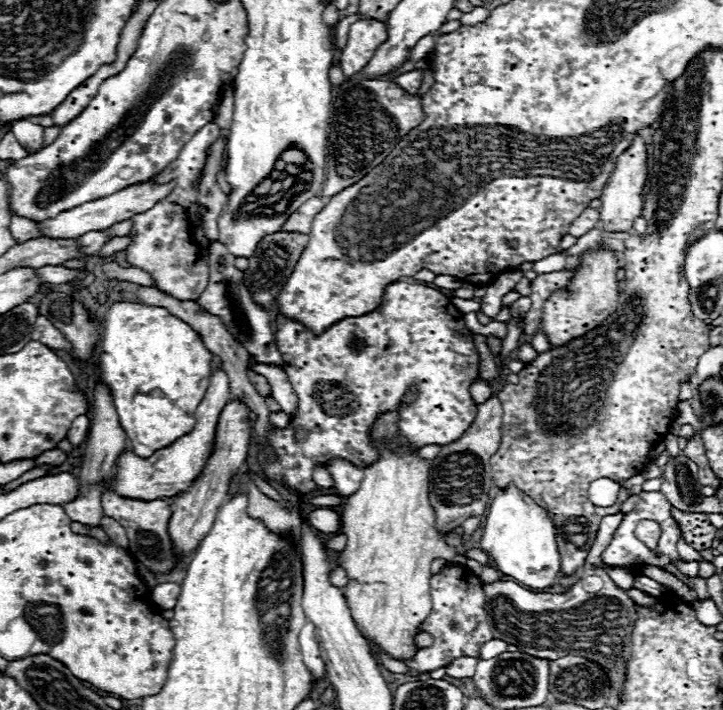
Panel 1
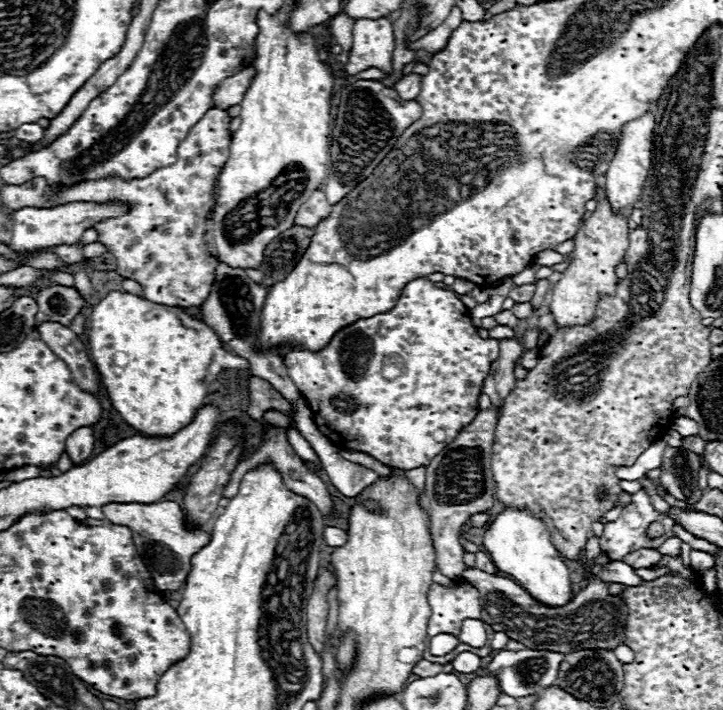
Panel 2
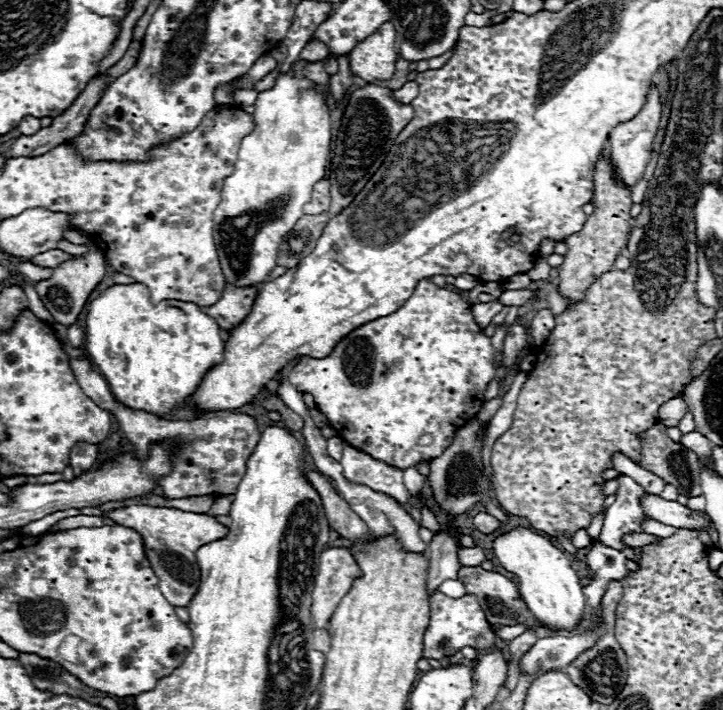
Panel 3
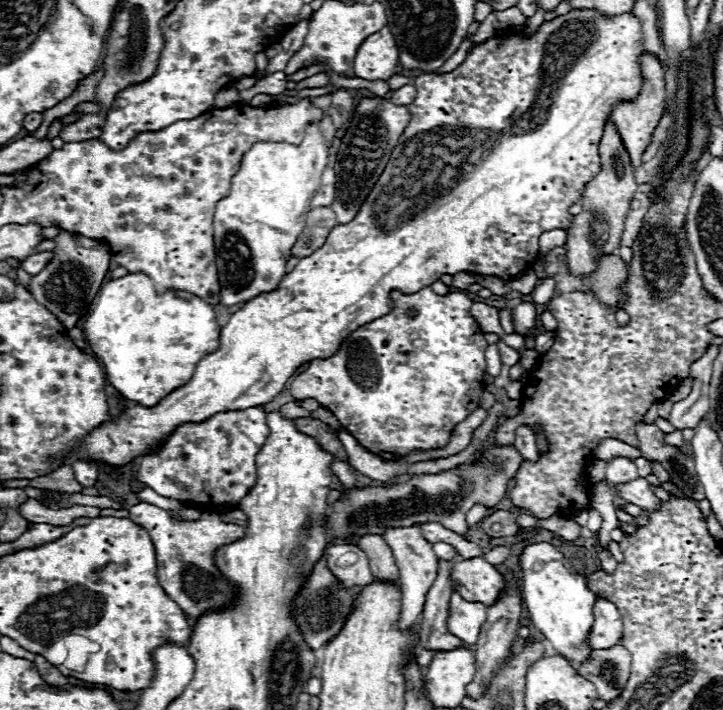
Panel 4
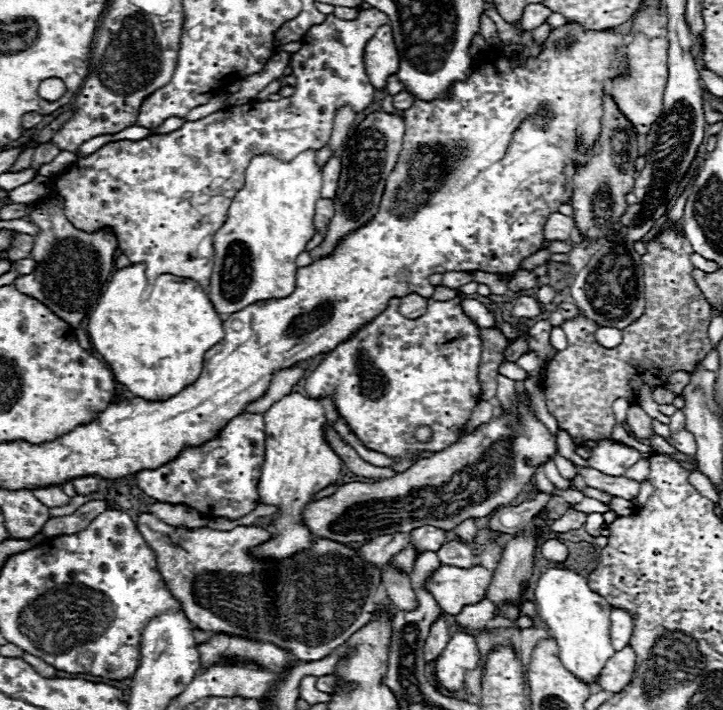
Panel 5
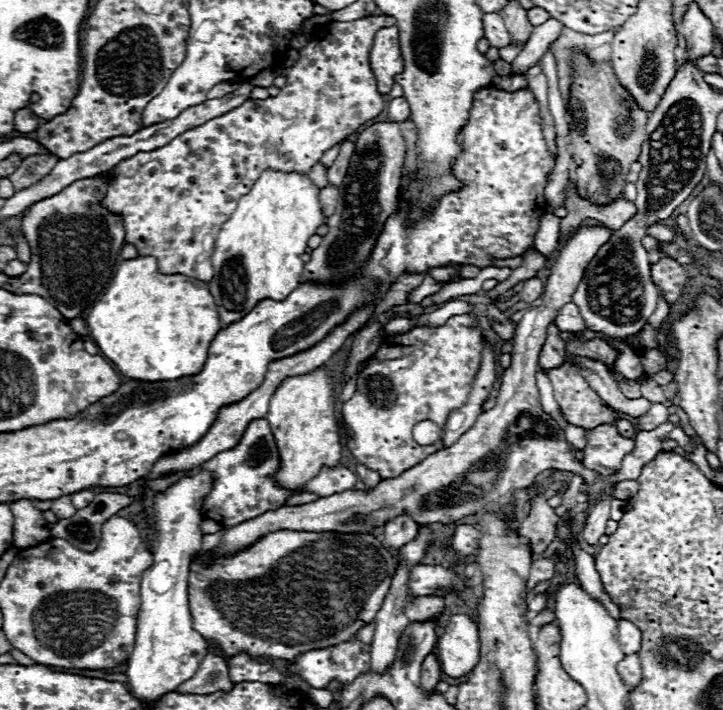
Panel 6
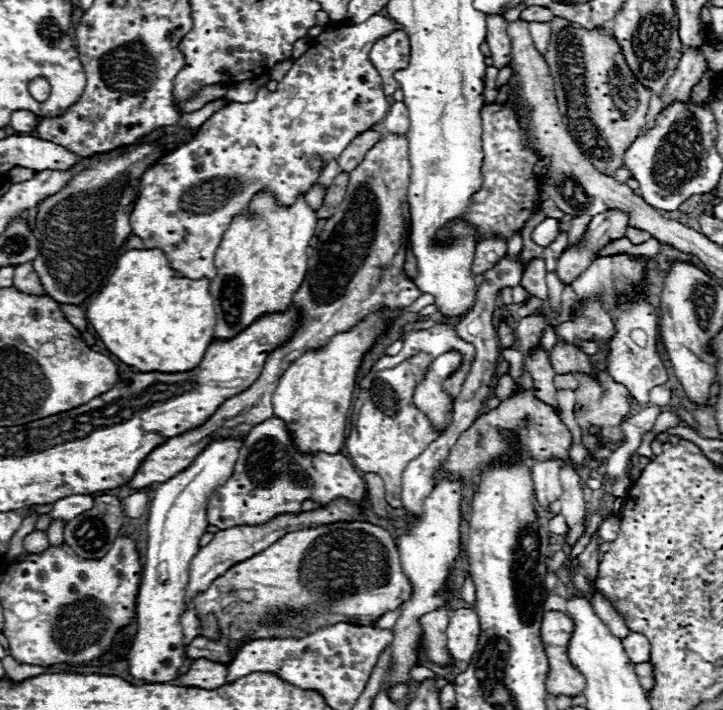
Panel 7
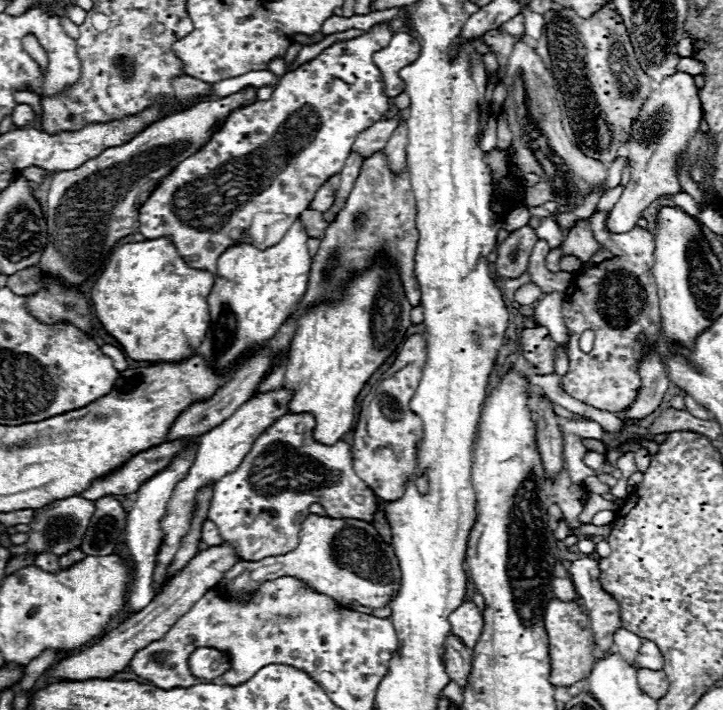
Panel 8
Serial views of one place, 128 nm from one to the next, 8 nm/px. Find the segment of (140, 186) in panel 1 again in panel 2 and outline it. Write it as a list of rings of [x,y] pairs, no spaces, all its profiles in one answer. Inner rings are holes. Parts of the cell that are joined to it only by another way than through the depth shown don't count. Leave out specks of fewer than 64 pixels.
[[[72,202],[56,208],[22,208],[10,216],[12,220],[12,238],[10,248],[16,252],[54,248],[60,244],[78,244],[84,230],[92,228],[96,222],[106,218],[116,218],[128,212],[126,204],[92,204],[92,202]]]

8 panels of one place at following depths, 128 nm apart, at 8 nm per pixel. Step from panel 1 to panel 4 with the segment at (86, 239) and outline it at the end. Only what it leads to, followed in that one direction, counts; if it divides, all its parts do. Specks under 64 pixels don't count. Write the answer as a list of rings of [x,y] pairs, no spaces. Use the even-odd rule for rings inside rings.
[[[52,252],[32,254],[32,256],[28,256],[28,258],[22,262],[22,270],[26,270],[28,274],[38,274],[38,272],[48,264],[50,258],[52,258]]]

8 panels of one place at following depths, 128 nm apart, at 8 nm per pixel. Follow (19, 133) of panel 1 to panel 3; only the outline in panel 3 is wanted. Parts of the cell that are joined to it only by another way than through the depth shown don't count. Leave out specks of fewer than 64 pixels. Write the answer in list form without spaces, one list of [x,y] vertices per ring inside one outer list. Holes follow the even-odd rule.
[[[26,116],[26,118],[22,118],[22,122],[18,124],[18,130],[20,130],[22,134],[36,134],[40,128],[42,128],[42,126],[40,126],[40,120],[34,118],[34,116]]]

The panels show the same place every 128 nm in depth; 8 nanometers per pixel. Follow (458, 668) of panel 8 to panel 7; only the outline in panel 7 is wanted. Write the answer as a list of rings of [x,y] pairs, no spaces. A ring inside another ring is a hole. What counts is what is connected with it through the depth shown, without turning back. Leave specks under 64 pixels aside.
[[[440,608],[436,612],[430,612],[420,618],[422,628],[424,628],[424,652],[426,658],[442,668],[454,666],[454,658],[446,648],[446,626],[448,626],[450,610]]]

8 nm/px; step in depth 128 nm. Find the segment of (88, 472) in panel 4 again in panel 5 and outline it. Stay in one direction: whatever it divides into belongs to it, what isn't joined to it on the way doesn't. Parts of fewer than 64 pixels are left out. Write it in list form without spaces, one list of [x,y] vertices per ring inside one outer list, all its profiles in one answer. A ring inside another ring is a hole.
[[[98,476],[76,478],[76,480],[74,480],[74,490],[76,490],[78,494],[92,494],[92,492],[98,490],[98,482],[100,482]]]

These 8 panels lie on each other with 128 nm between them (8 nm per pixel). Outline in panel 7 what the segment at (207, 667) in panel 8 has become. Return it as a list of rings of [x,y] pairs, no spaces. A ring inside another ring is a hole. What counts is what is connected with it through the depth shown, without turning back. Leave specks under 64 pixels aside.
[[[334,522],[334,524],[322,524],[322,526],[316,526],[316,528],[306,528],[306,530],[298,530],[298,532],[288,532],[288,534],[282,536],[278,542],[274,542],[272,546],[268,546],[264,552],[260,552],[260,554],[256,554],[256,556],[252,556],[252,558],[248,558],[248,560],[244,560],[244,562],[232,566],[224,576],[216,578],[216,580],[210,584],[210,588],[208,588],[206,592],[198,594],[198,596],[192,600],[190,606],[196,608],[200,614],[214,612],[214,614],[218,616],[218,620],[220,620],[220,634],[222,634],[222,636],[220,636],[218,642],[212,642],[212,640],[202,638],[202,636],[194,638],[194,640],[190,642],[190,646],[188,646],[188,656],[190,656],[192,660],[206,658],[206,660],[212,660],[212,662],[230,662],[230,660],[234,658],[234,652],[236,652],[236,646],[234,646],[234,644],[246,638],[246,628],[254,628],[254,638],[252,638],[252,640],[256,640],[256,638],[274,638],[274,636],[276,636],[276,638],[288,638],[288,636],[300,638],[300,636],[306,636],[308,632],[318,630],[320,626],[330,626],[330,624],[336,624],[336,622],[350,622],[350,620],[348,620],[350,616],[356,618],[356,620],[352,620],[352,622],[362,622],[362,616],[382,616],[382,614],[386,614],[386,612],[390,612],[390,610],[396,610],[402,602],[406,602],[406,600],[410,598],[410,592],[412,592],[412,586],[410,586],[408,578],[406,578],[404,572],[402,572],[400,554],[398,554],[398,550],[396,550],[396,544],[394,544],[390,532],[384,530],[384,528],[380,528],[380,526],[374,526],[374,524],[368,524],[368,522]],[[242,590],[246,590],[246,600],[240,600],[240,596],[238,596]],[[242,612],[246,612],[246,614],[242,614]]]

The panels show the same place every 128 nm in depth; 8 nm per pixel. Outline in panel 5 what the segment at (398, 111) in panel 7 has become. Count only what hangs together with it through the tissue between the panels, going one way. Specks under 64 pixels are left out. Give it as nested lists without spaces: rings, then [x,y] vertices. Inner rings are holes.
[[[406,90],[394,96],[394,108],[396,108],[396,110],[402,110],[402,112],[404,112],[404,110],[408,110],[412,104],[414,104],[414,96],[408,94]]]

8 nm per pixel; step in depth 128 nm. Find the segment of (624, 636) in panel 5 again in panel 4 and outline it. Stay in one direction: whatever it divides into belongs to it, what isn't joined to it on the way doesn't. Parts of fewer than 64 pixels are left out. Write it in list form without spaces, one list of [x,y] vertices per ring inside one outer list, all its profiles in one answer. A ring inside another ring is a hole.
[[[598,598],[594,606],[594,626],[590,634],[590,646],[600,650],[600,648],[610,648],[620,644],[622,640],[622,616],[618,608],[604,600]]]

